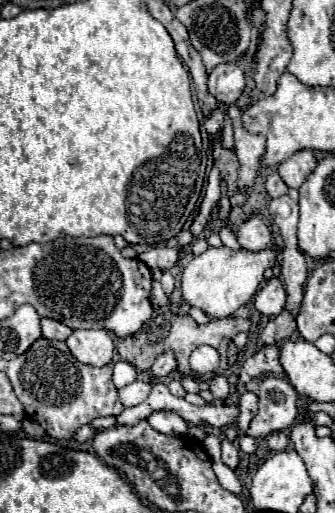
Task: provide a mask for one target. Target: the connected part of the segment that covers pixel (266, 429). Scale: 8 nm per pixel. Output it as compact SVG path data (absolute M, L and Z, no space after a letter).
M264 378L258 388L260 410L252 418L252 424L246 434L252 438L260 438L270 432L290 428L298 414L296 398L296 390L284 378Z

